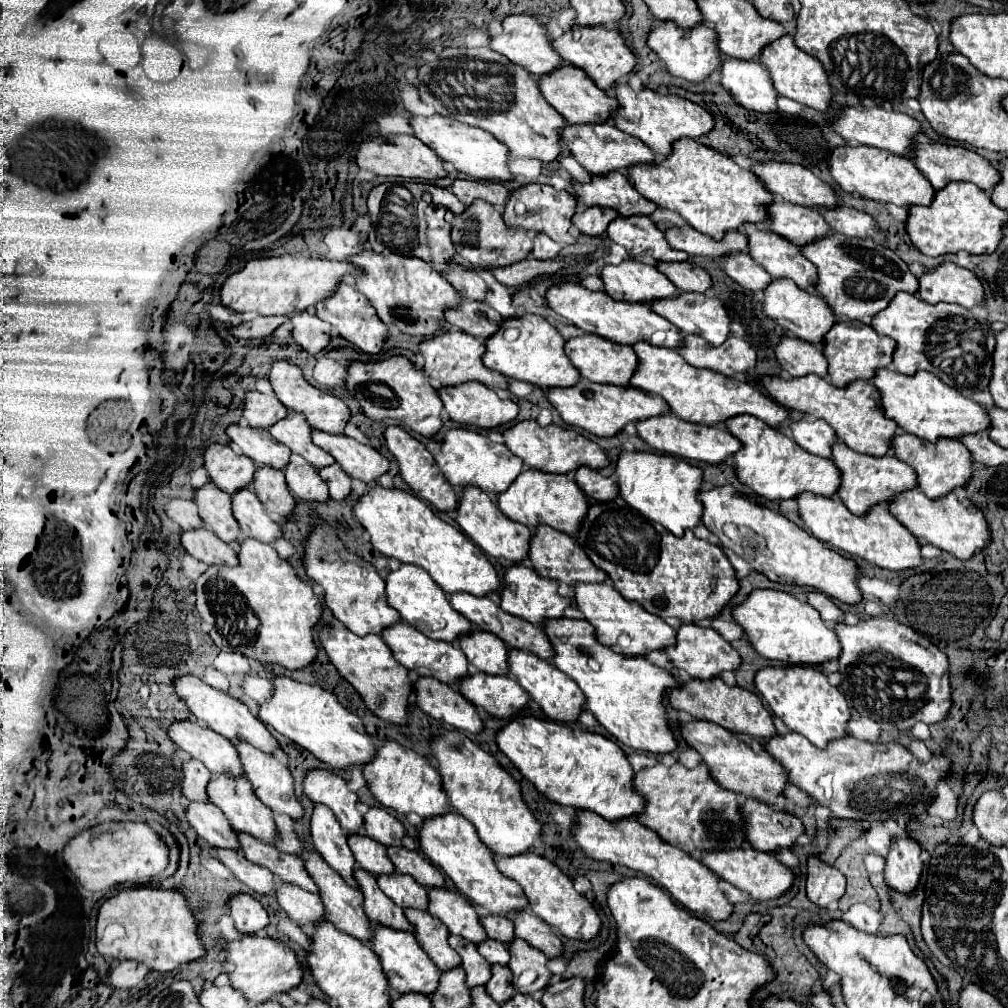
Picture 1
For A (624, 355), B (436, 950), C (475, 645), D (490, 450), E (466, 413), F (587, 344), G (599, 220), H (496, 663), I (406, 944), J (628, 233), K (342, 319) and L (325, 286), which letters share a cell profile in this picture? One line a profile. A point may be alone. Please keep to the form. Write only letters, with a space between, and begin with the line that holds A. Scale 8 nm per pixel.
A F
B
C H
D
E
G
I
J
K
L

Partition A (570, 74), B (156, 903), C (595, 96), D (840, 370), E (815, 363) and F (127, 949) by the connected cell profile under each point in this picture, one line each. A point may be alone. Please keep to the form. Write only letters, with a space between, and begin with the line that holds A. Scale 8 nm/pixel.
A C
B F
D
E

